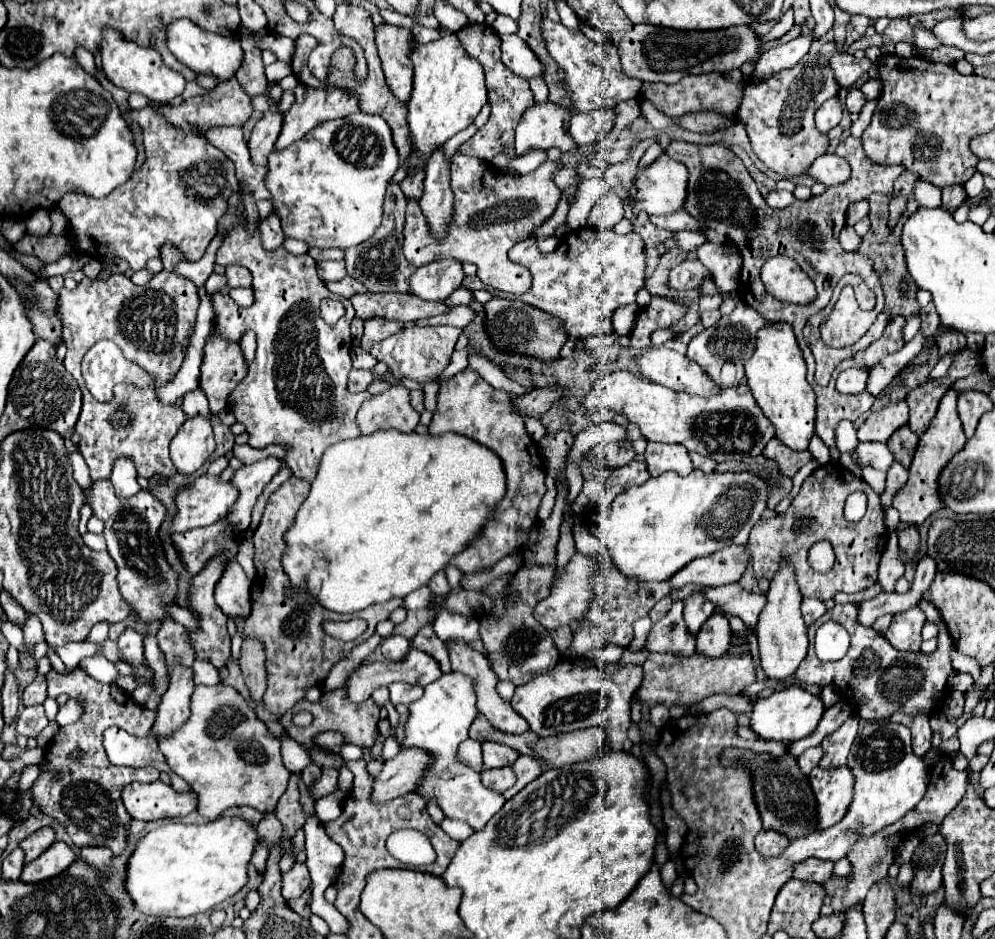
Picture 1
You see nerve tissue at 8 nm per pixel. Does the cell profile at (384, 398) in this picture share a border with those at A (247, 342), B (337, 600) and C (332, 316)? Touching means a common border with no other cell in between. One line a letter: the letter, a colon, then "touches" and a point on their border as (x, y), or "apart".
A: apart
B: touches (387, 428)
C: apart

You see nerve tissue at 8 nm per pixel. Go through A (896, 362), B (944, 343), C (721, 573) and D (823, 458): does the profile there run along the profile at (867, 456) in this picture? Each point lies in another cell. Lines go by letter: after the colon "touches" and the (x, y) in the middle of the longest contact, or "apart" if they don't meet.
A: apart
B: apart
C: apart
D: apart

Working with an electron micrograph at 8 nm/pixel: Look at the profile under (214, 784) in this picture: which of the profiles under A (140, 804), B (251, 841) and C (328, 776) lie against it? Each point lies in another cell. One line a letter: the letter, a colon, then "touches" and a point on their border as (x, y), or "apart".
A: touches (198, 798)
B: touches (215, 818)
C: apart

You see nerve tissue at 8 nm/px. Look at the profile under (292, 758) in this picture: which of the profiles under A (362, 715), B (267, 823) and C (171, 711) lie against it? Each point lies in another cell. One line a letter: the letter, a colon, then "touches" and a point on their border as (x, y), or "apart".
A: touches (295, 740)
B: apart
C: apart

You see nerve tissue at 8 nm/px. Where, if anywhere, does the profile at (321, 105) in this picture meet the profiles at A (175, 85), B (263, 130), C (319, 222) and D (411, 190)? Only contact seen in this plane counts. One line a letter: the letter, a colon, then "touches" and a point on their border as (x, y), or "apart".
A: apart
B: touches (280, 131)
C: touches (316, 126)
D: apart

